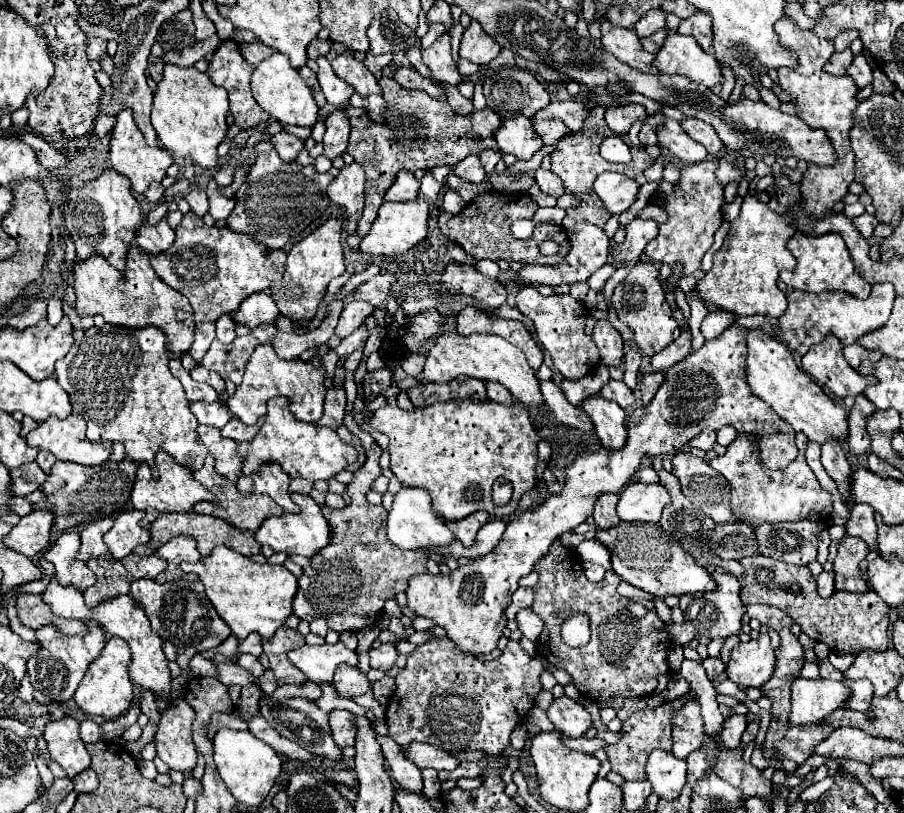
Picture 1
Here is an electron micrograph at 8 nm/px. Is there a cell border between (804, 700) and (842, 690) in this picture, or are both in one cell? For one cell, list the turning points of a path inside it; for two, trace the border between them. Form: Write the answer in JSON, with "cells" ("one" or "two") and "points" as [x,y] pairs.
{"cells":"one","points":[[823,692]]}

